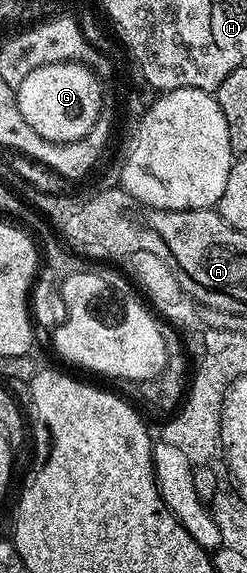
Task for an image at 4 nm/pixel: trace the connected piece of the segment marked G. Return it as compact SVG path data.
M43 64L38 70L30 70L17 86L16 101L26 126L31 126L34 134L50 142L69 144L82 139L95 126L101 116L104 93L97 73L83 64Z

